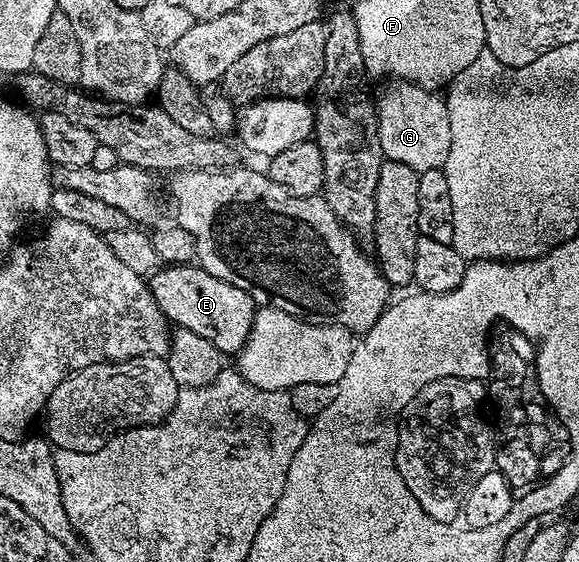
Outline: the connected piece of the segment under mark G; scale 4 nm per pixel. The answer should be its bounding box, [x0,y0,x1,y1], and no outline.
[376,81,452,173]

